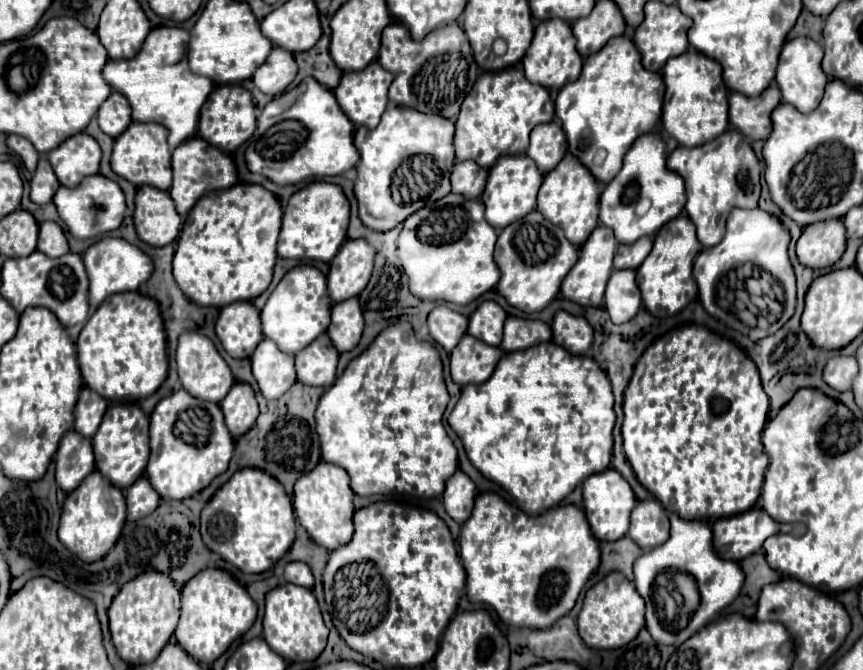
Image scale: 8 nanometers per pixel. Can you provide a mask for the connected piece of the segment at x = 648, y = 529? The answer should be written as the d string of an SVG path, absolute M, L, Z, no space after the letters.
M654 498L638 502L632 510L632 524L628 534L642 550L652 550L664 544L670 536L668 512Z

